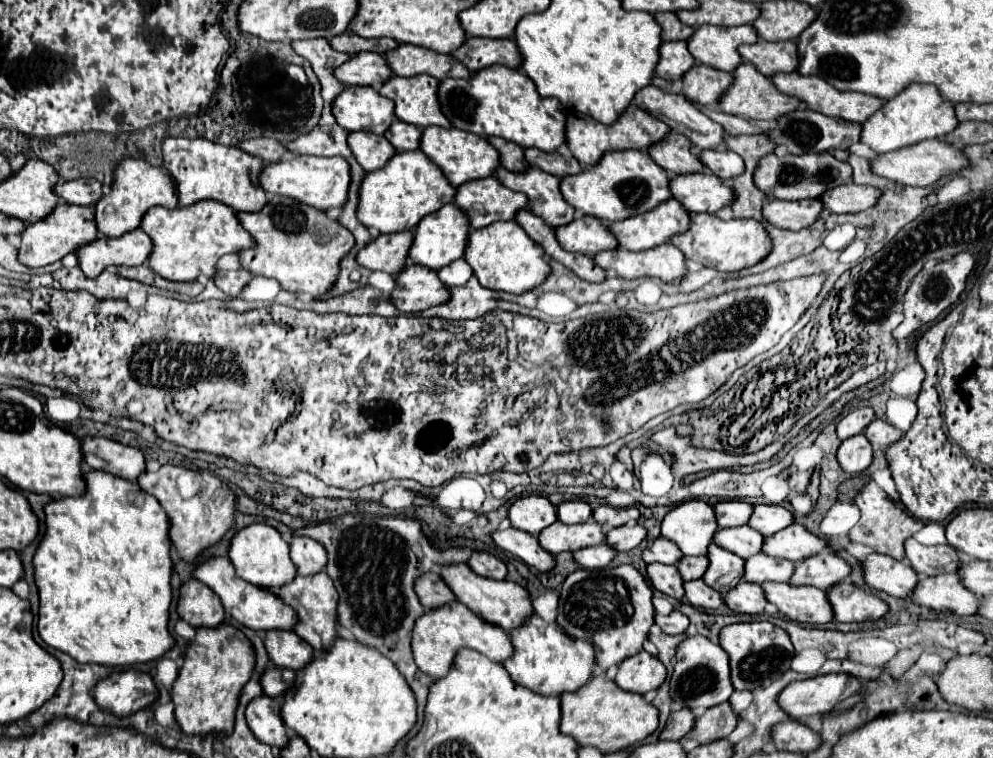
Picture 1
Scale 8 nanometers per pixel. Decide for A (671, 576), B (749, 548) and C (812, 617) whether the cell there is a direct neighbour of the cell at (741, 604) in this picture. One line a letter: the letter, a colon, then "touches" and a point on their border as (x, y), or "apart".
A: apart
B: apart
C: touches (763, 593)

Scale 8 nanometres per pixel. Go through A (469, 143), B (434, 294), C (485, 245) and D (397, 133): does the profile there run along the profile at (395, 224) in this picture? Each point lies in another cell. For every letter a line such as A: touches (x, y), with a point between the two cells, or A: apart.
A: touches (437, 166)
B: apart
C: apart
D: touches (407, 150)

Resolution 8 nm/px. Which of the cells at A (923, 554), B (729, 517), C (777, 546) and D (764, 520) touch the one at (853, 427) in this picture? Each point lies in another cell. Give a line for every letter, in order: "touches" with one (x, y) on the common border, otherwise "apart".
A: apart
B: apart
C: apart
D: apart

